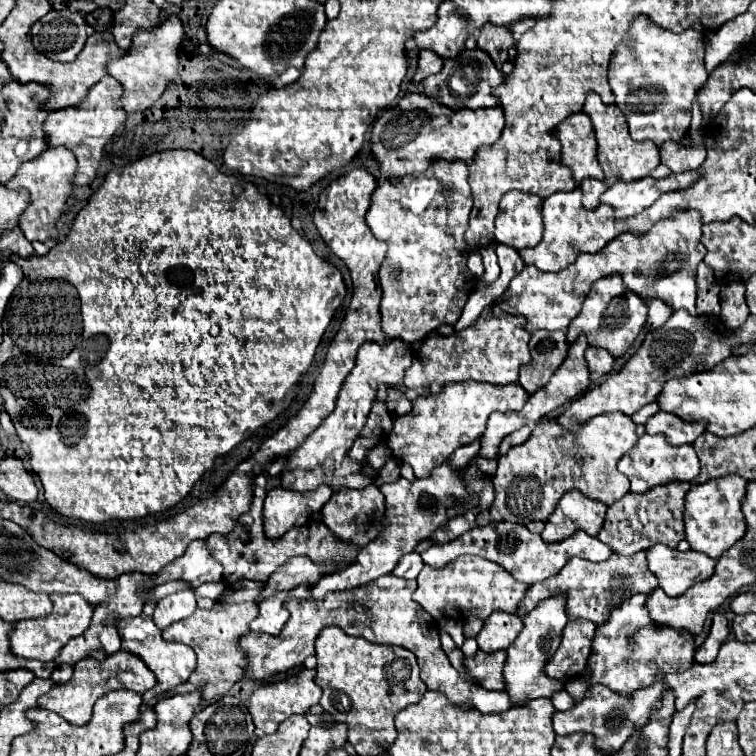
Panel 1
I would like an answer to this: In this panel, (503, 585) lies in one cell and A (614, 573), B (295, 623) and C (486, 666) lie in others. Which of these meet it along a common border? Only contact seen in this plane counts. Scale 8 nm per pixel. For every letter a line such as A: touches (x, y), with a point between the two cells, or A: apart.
A: touches (521, 600)
B: touches (420, 604)
C: apart

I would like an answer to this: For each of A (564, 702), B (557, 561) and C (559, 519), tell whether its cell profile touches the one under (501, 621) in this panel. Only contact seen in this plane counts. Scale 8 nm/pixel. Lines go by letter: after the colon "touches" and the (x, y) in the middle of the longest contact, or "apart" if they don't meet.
A: apart
B: apart
C: apart

